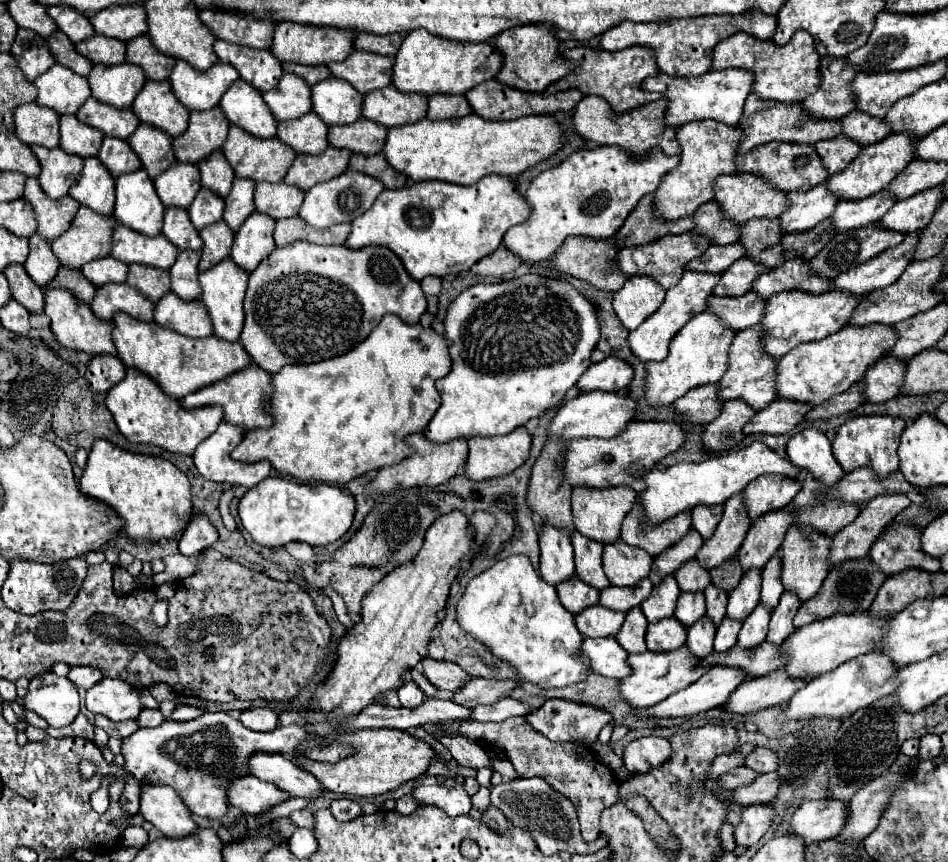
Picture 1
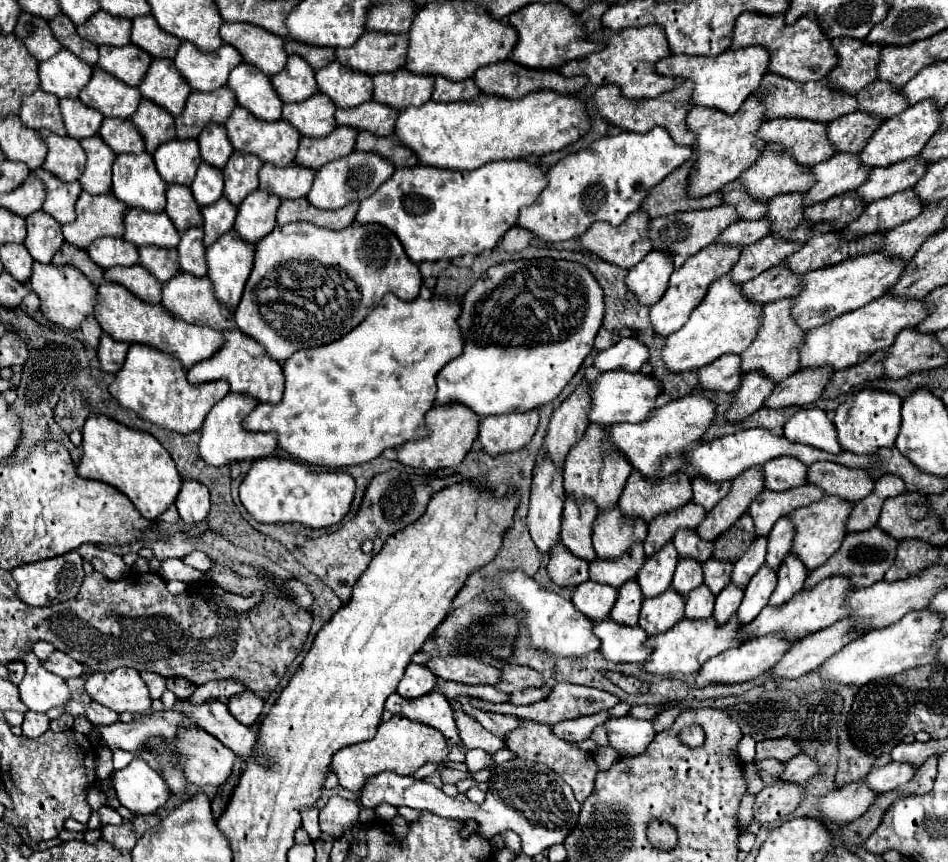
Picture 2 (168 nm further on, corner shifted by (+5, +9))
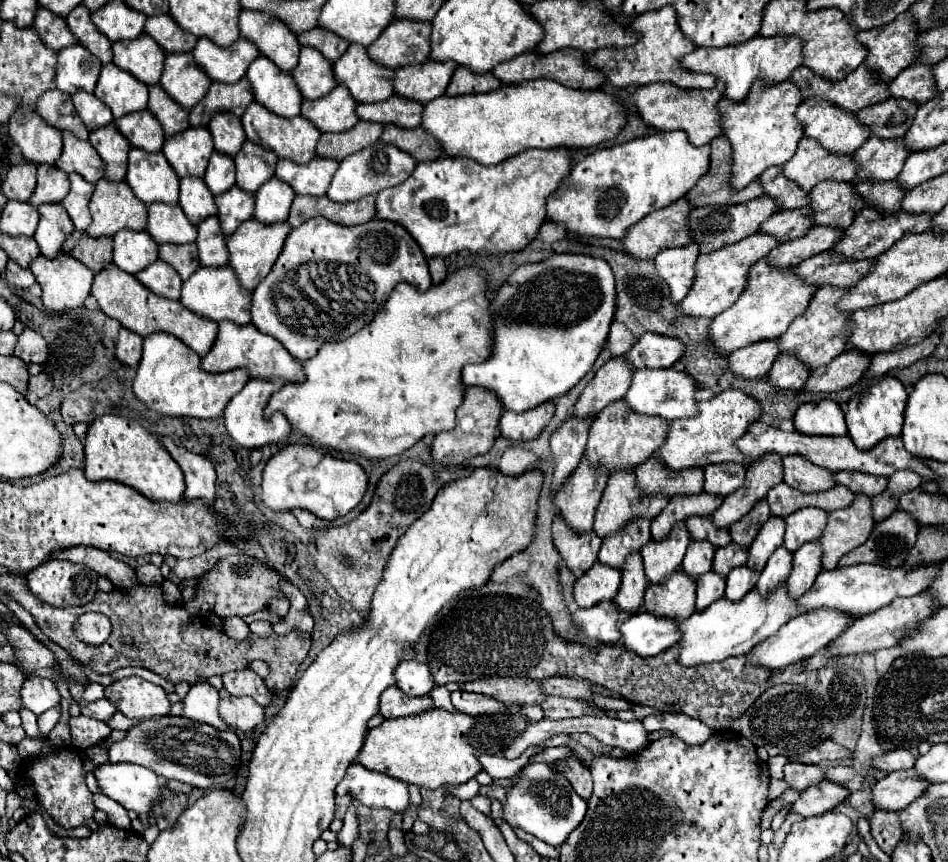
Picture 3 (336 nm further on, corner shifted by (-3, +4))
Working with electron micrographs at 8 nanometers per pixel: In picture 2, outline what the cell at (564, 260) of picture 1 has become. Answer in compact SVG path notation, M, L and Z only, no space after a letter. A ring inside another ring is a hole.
M637 209L635 213L631 213L627 217L627 221L623 221L617 227L613 227L611 223L595 223L587 233L583 233L579 237L579 241L581 241L581 245L583 245L585 251L601 257L603 261L615 263L615 265L619 265L623 269L631 269L631 267L635 267L653 249L651 241L647 239L649 221L651 219L647 219L647 215L643 215L643 211Z

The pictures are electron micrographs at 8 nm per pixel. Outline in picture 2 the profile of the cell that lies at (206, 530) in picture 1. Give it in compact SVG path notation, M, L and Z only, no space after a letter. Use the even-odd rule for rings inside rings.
M183 479L175 505L187 525L201 523L209 513L209 491L203 483L195 479Z

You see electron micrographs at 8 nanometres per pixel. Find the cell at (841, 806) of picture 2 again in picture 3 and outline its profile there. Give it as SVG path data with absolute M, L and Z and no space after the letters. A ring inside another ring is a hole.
M911 770L891 772L871 786L871 804L875 810L897 812L911 804L919 794L923 794L927 786L929 784L923 784L923 780L915 780Z

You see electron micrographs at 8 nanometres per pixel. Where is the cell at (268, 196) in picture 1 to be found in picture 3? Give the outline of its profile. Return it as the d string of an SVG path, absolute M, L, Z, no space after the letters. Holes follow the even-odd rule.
M313 158L305 166L291 164L289 160L279 160L275 176L283 182L287 182L295 194L303 196L325 196L331 178L337 170L339 162L333 160L323 160L323 158Z

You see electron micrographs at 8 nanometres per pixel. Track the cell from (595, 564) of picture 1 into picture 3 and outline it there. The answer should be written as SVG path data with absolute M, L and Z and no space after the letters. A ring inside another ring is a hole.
M579 464L571 474L571 480L563 486L563 492L555 496L555 506L567 526L583 536L593 532L593 516L601 502L603 490L607 484L607 476L599 476L599 472L591 472L587 464Z

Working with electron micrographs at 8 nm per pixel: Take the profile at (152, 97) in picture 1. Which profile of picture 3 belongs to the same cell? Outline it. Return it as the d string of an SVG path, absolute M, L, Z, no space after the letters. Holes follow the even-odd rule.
M167 54L159 80L161 88L183 108L191 110L211 86L211 80L191 64L191 54Z

